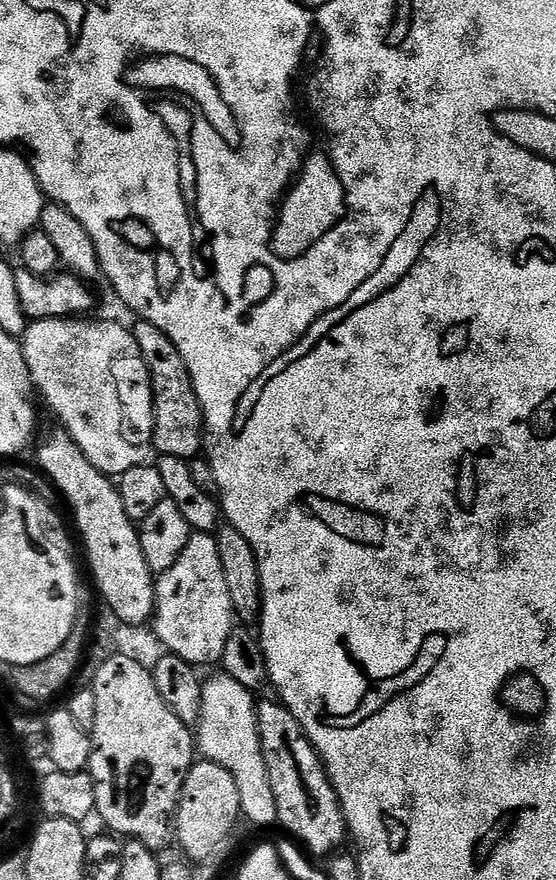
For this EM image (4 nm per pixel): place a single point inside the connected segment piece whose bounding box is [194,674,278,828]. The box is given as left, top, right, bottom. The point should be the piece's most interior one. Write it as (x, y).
(228, 732)

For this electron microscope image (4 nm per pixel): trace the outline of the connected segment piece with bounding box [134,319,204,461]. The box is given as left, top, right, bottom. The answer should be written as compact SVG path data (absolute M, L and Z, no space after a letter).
M137 319L135 323L134 335L138 350L142 350L142 358L152 379L152 448L158 450L160 456L192 461L201 455L204 448L204 412L192 385L190 370L186 370L186 362L182 362L178 346L174 346L174 342L170 342L170 338L166 338L158 326L142 319Z

